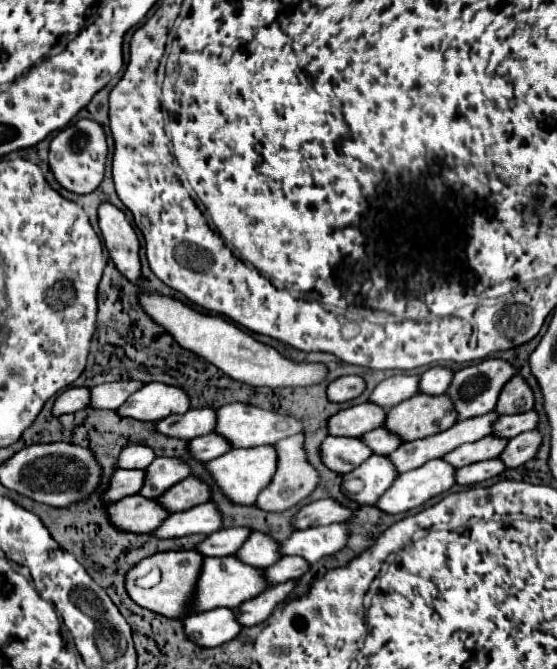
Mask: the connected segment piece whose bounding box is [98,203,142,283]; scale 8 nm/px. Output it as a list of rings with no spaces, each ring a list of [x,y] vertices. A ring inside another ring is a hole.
[[[102,203],[98,209],[100,229],[104,235],[104,243],[108,247],[108,253],[118,267],[118,271],[132,283],[138,283],[142,277],[142,265],[140,265],[140,243],[138,237],[124,217],[124,213],[110,205]]]

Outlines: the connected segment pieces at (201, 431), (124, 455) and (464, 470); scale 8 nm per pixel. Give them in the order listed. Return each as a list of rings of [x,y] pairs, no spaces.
[[[188,409],[184,415],[170,415],[162,419],[156,429],[168,437],[192,441],[200,435],[208,435],[216,429],[214,409]]]
[[[132,445],[120,453],[118,467],[124,469],[146,469],[156,459],[156,453],[148,445]]]
[[[502,459],[478,461],[478,463],[472,463],[472,465],[460,467],[456,471],[456,483],[460,483],[460,485],[474,485],[474,483],[480,483],[484,479],[500,475],[504,469],[506,469],[506,465],[504,465]]]

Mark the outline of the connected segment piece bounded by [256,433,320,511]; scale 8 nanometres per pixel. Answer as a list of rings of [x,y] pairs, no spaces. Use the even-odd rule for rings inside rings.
[[[298,433],[298,435],[292,435],[288,439],[282,439],[276,449],[278,449],[278,469],[276,469],[276,475],[272,479],[272,483],[268,485],[268,489],[264,489],[256,501],[256,505],[264,511],[286,511],[294,505],[298,505],[300,501],[304,501],[320,483],[320,473],[318,469],[314,469],[314,465],[308,461],[308,455],[306,455],[306,449],[304,449],[304,433]]]

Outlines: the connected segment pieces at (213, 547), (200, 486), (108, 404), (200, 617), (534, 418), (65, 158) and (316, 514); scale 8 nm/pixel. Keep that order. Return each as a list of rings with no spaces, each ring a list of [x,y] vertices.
[[[228,527],[228,529],[220,529],[220,531],[208,535],[196,547],[196,551],[200,551],[206,557],[234,555],[246,543],[246,539],[250,535],[252,535],[252,529],[250,527]]]
[[[190,475],[188,479],[176,483],[174,487],[170,487],[164,495],[160,495],[160,503],[164,507],[168,507],[170,513],[176,513],[176,511],[186,511],[190,507],[196,507],[200,503],[206,503],[210,501],[210,485],[206,485],[204,481],[200,481],[198,477]]]
[[[116,381],[92,387],[90,405],[96,409],[118,409],[134,391],[144,387],[142,381]]]
[[[216,607],[212,611],[194,613],[184,619],[184,631],[190,639],[196,639],[202,647],[216,647],[240,633],[242,625],[238,623],[236,611],[228,607]]]
[[[532,409],[528,413],[518,413],[518,415],[502,415],[498,421],[496,421],[496,427],[494,427],[494,433],[496,435],[504,435],[508,439],[516,437],[518,433],[524,433],[528,429],[536,429],[538,425],[538,413]]]
[[[78,119],[74,125],[62,129],[50,143],[50,167],[58,183],[72,193],[92,193],[104,179],[104,165],[108,157],[106,131],[92,119]]]
[[[320,499],[314,501],[296,513],[292,519],[292,525],[296,529],[308,529],[314,525],[326,525],[326,523],[340,523],[352,517],[352,509],[338,503],[336,499]]]

